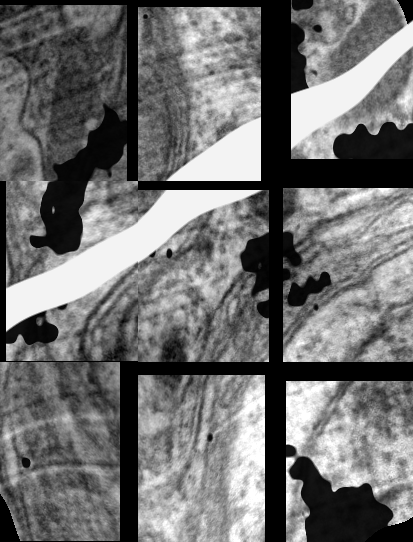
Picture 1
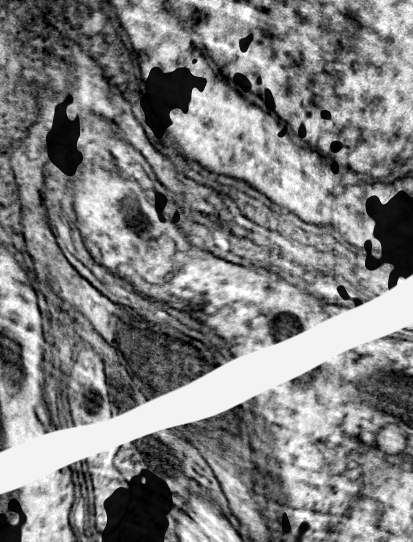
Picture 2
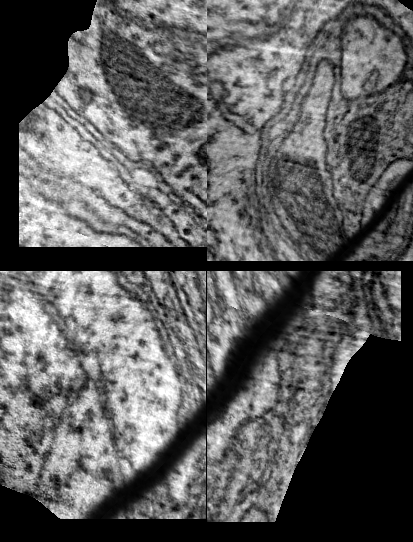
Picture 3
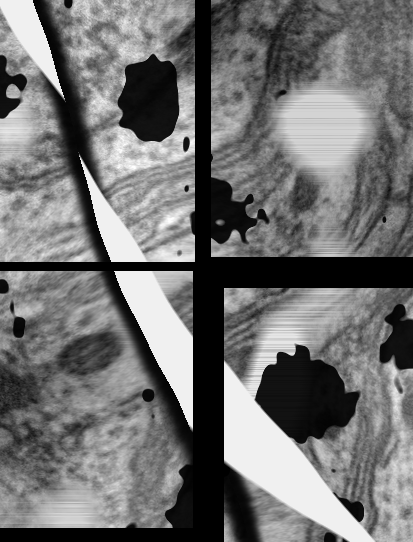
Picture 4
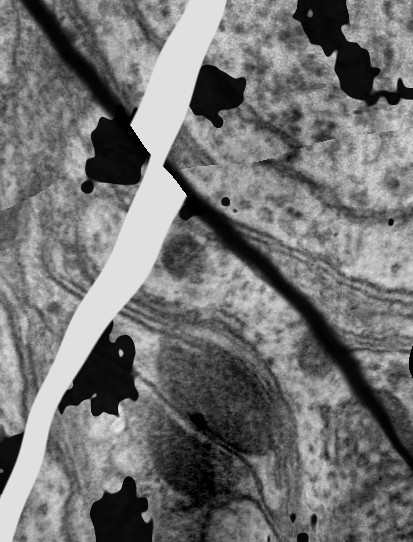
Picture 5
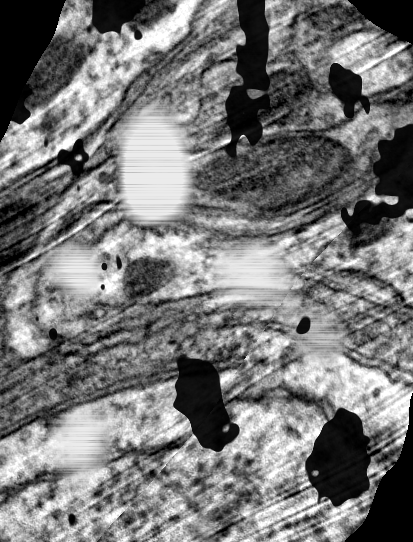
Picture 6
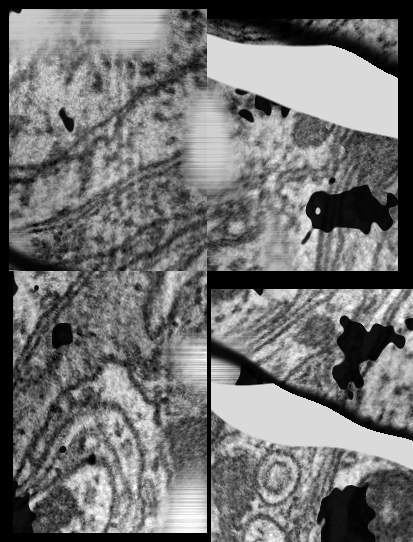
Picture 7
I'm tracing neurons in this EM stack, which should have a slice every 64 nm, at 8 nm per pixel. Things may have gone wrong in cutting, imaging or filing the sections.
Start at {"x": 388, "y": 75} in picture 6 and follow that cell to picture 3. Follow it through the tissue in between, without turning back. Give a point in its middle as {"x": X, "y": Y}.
{"x": 373, "y": 59}

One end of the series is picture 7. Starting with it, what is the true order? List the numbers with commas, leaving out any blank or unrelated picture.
7, 6, 5, 1, 2, 4, 3

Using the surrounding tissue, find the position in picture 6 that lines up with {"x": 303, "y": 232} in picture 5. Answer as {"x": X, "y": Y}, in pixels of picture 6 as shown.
{"x": 279, "y": 350}

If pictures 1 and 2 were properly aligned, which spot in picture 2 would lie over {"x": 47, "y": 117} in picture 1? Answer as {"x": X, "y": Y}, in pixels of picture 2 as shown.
{"x": 135, "y": 453}

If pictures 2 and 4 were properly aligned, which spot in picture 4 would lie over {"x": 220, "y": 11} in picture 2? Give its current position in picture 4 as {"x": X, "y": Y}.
{"x": 151, "y": 48}

